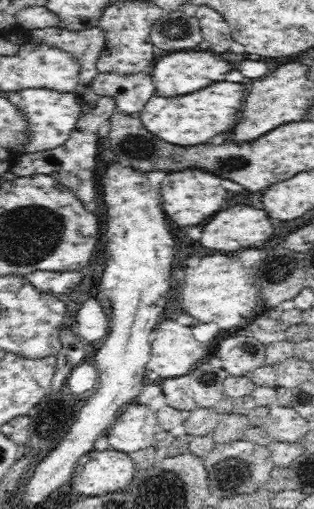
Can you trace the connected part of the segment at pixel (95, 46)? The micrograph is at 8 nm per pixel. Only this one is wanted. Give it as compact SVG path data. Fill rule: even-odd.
M55 27L30 30L31 40L56 47L61 51L72 53L80 63L80 81L90 84L99 73L97 59L105 45L105 30L97 27L79 31L69 31Z

